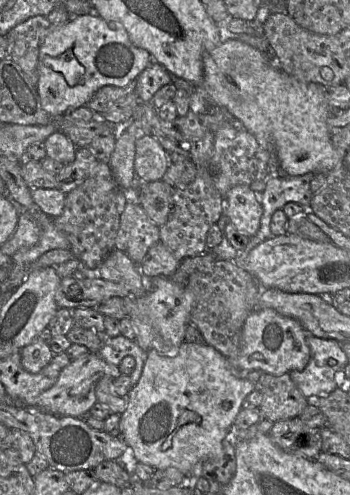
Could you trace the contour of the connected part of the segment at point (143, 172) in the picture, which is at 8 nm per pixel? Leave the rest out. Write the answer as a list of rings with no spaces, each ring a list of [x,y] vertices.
[[[145,135],[135,145],[135,173],[141,182],[163,180],[170,164],[169,152],[153,137]]]

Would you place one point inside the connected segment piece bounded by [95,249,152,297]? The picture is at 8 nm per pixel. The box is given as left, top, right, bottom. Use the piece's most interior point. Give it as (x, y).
(117, 267)

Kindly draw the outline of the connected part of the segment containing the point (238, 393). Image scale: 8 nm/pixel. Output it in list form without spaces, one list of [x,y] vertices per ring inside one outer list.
[[[183,342],[175,356],[167,356],[153,348],[147,353],[141,376],[129,392],[126,409],[121,415],[120,429],[128,453],[138,462],[156,470],[176,468],[186,476],[200,462],[222,459],[223,439],[234,425],[243,401],[252,392],[255,383],[236,377],[226,359],[207,344]]]

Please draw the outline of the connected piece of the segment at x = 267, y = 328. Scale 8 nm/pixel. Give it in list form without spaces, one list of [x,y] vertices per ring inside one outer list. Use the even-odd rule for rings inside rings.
[[[256,309],[245,320],[241,332],[239,369],[281,376],[291,371],[302,371],[310,359],[306,344],[307,333],[295,319],[283,316],[272,309]]]

